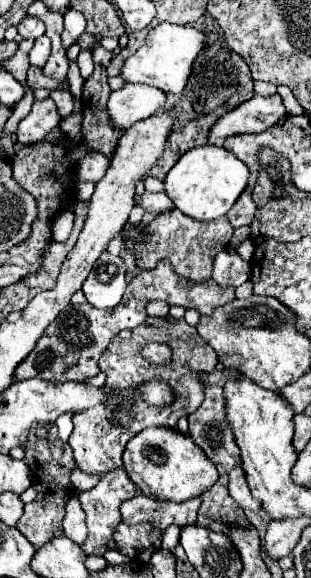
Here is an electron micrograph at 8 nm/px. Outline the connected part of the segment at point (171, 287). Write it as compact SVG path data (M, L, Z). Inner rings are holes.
M170 261L158 263L150 271L142 271L138 277L134 277L126 293L122 297L122 303L116 309L96 309L88 303L84 305L68 305L56 321L46 329L46 335L36 343L34 351L18 365L16 379L30 379L40 377L46 381L86 381L94 377L98 369L98 359L114 339L124 329L134 329L142 323L146 323L146 301L164 299L170 305L182 305L186 309L198 309L202 315L210 315L216 307L222 307L236 299L234 287L218 287L214 281L206 281L202 285L192 285L184 279L178 279L172 271ZM76 311L88 321L88 327L84 331L76 331Z

